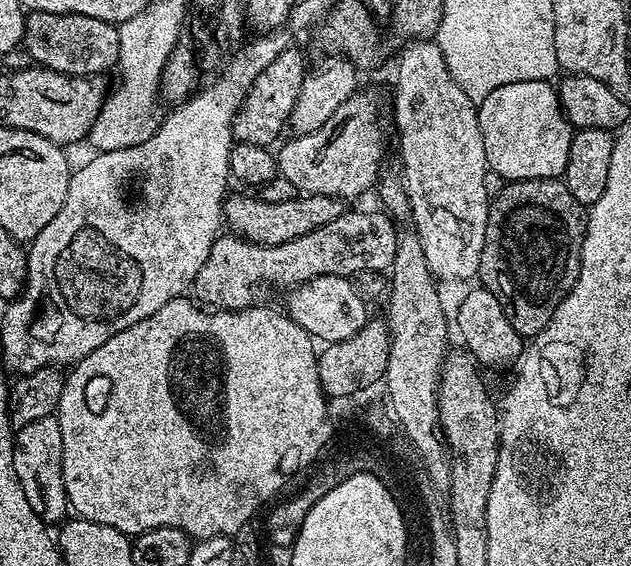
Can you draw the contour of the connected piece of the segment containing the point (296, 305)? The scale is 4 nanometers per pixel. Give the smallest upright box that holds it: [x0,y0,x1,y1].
[287,275,370,343]

